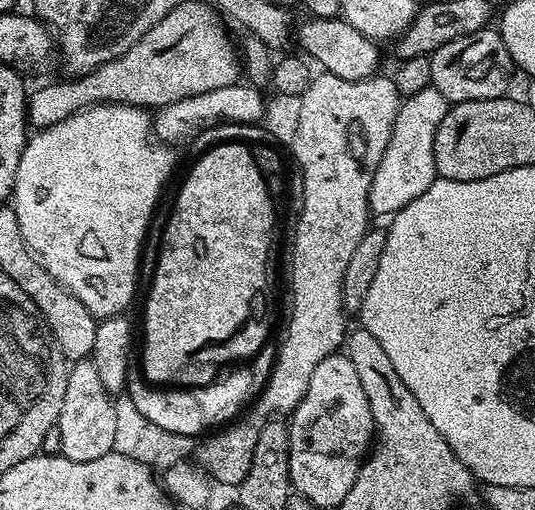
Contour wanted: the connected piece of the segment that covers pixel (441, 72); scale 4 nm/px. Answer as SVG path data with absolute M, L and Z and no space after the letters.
M491 27L445 43L430 54L430 59L432 88L439 90L450 104L504 96L515 70L503 37Z

